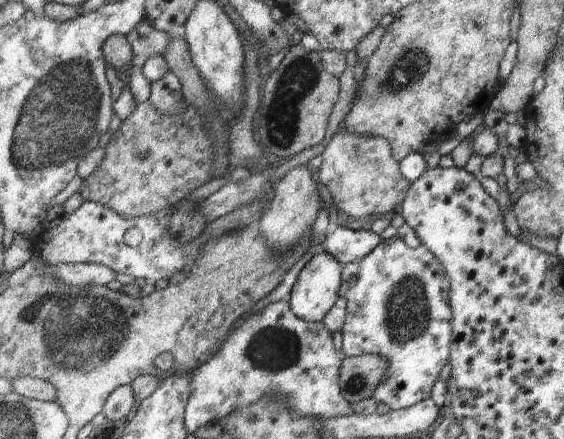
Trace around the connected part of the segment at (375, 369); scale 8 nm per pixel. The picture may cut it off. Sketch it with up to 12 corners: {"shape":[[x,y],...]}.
{"shape":[[378,354],[342,357],[349,405],[370,399],[386,370]]}

